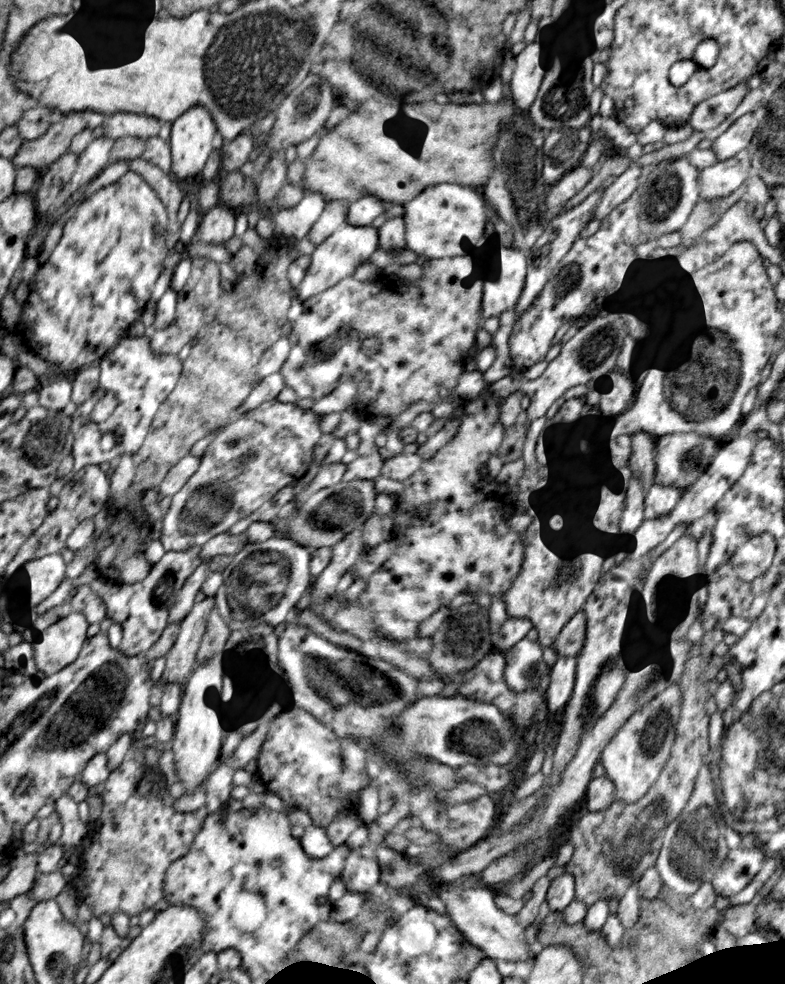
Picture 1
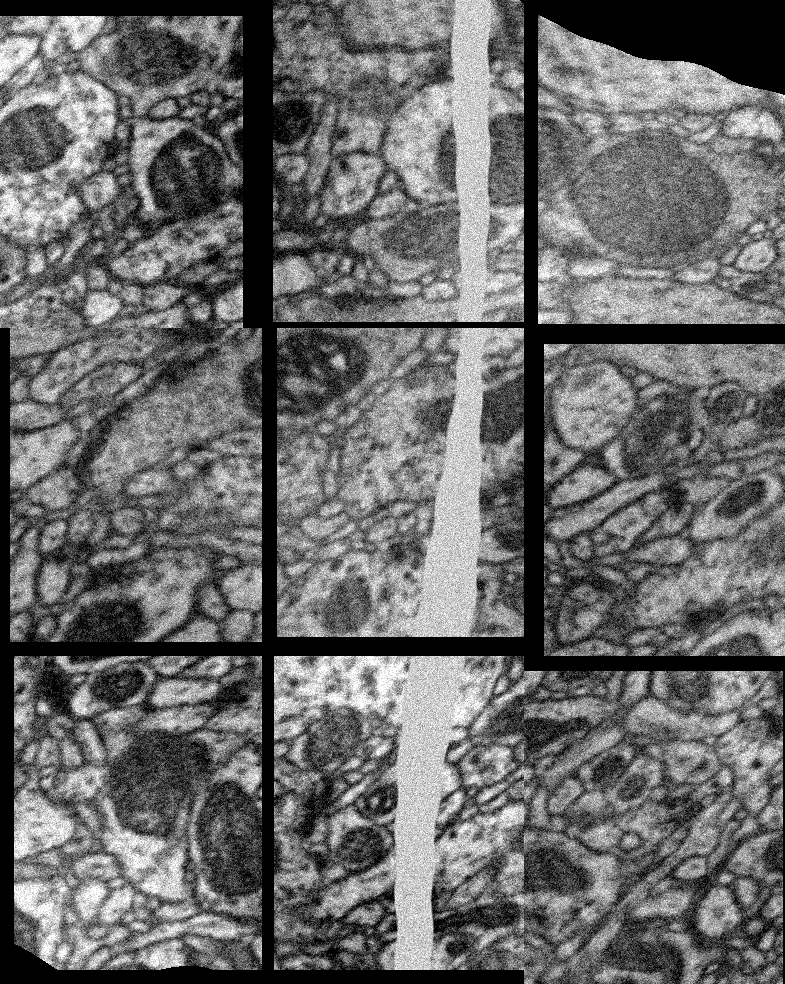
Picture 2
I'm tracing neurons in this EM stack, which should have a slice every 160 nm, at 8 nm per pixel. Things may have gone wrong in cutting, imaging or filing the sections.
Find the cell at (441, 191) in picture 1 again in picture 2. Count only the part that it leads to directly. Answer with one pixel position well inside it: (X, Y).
(590, 402)

